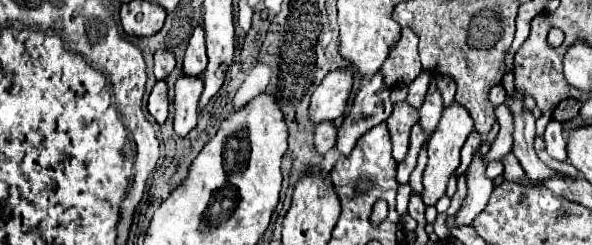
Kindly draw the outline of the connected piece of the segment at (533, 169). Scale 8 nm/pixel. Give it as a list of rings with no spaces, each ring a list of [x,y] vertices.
[[[516,89],[512,97],[506,99],[506,105],[512,113],[514,119],[514,147],[512,153],[518,157],[520,165],[524,167],[524,171],[528,173],[530,179],[562,179],[564,175],[554,173],[552,169],[548,169],[536,155],[534,149],[534,137],[536,137],[536,129],[534,129],[534,115],[530,111],[524,109],[524,95]]]

